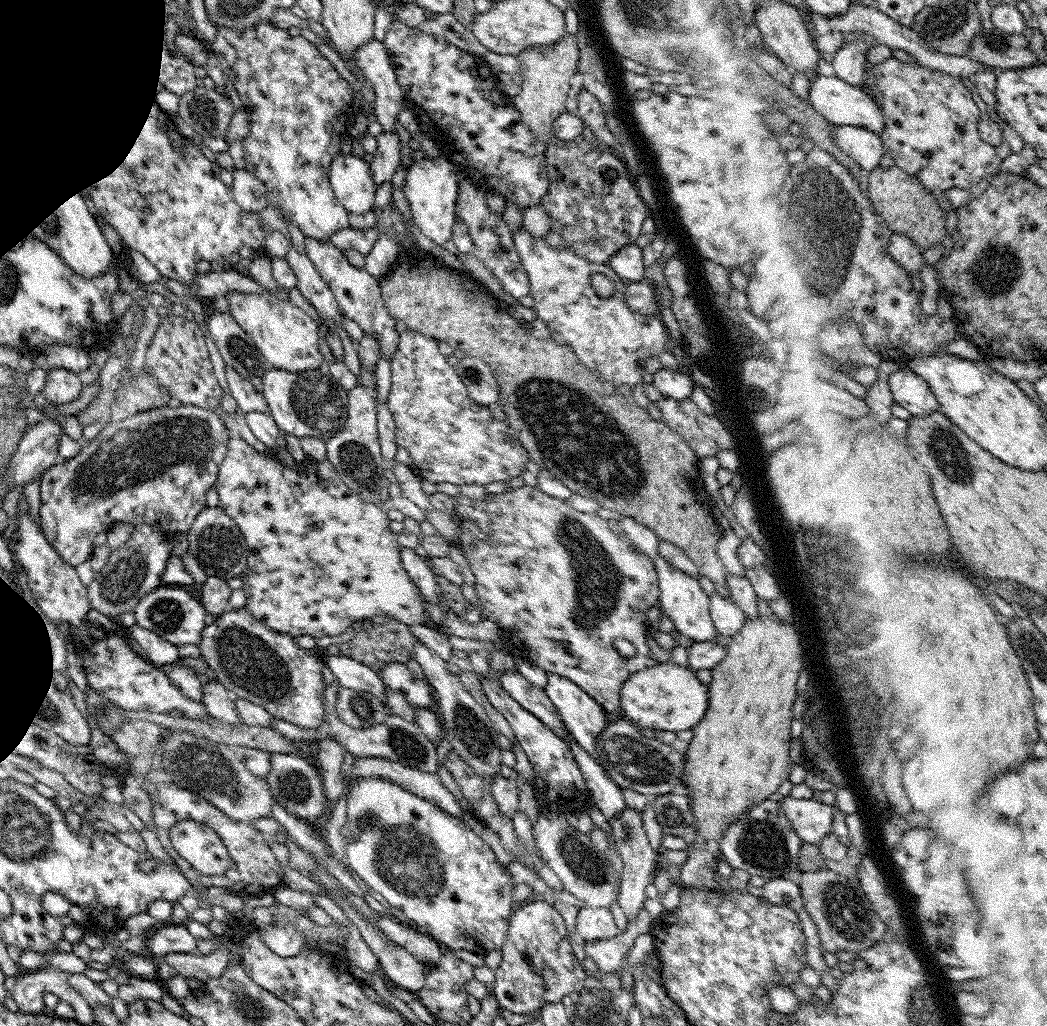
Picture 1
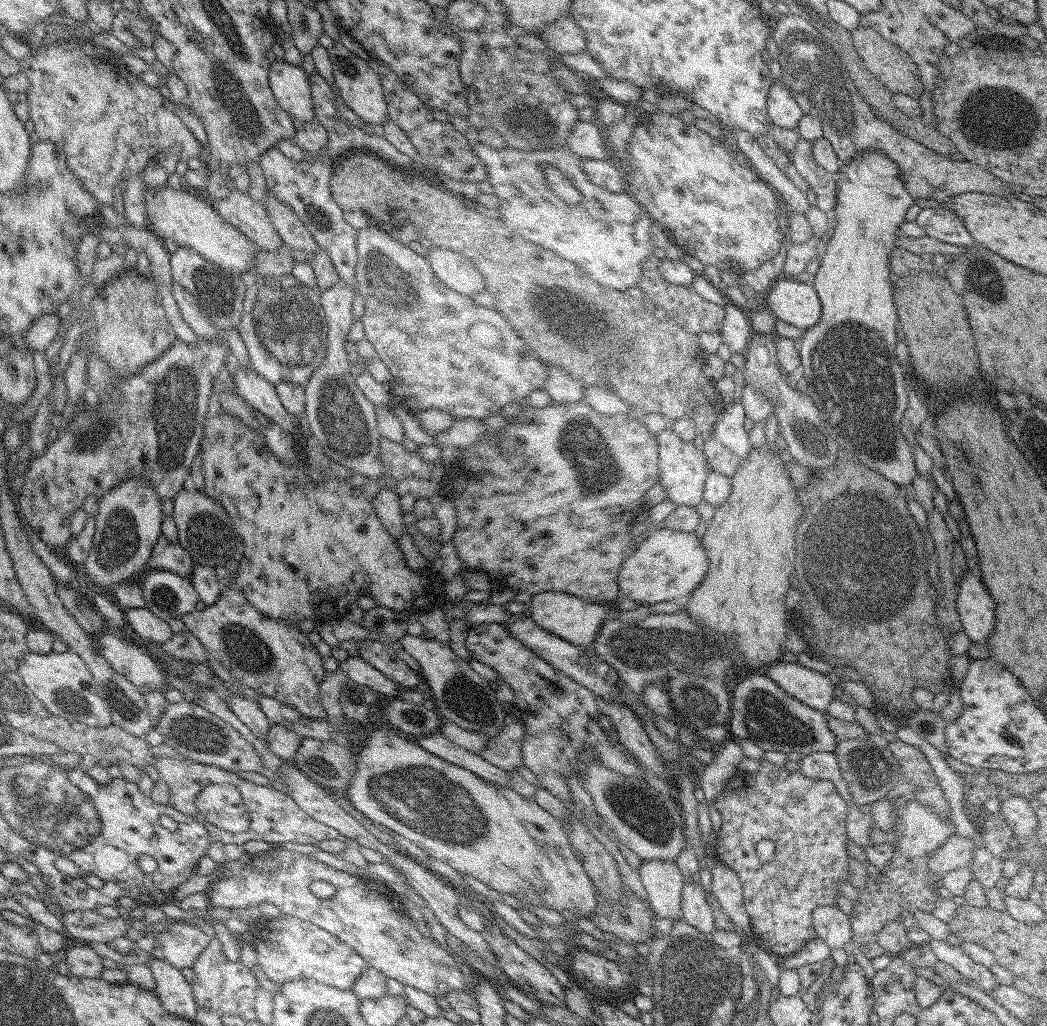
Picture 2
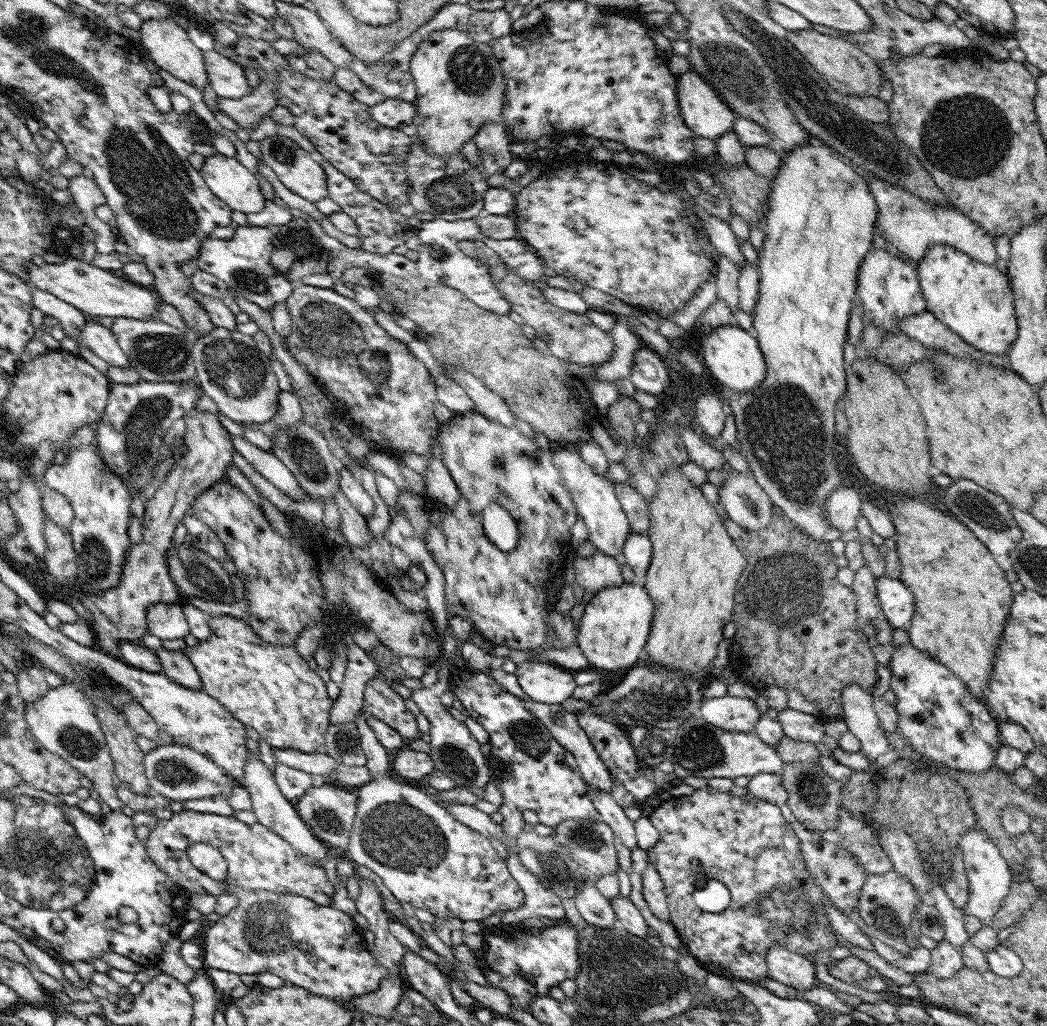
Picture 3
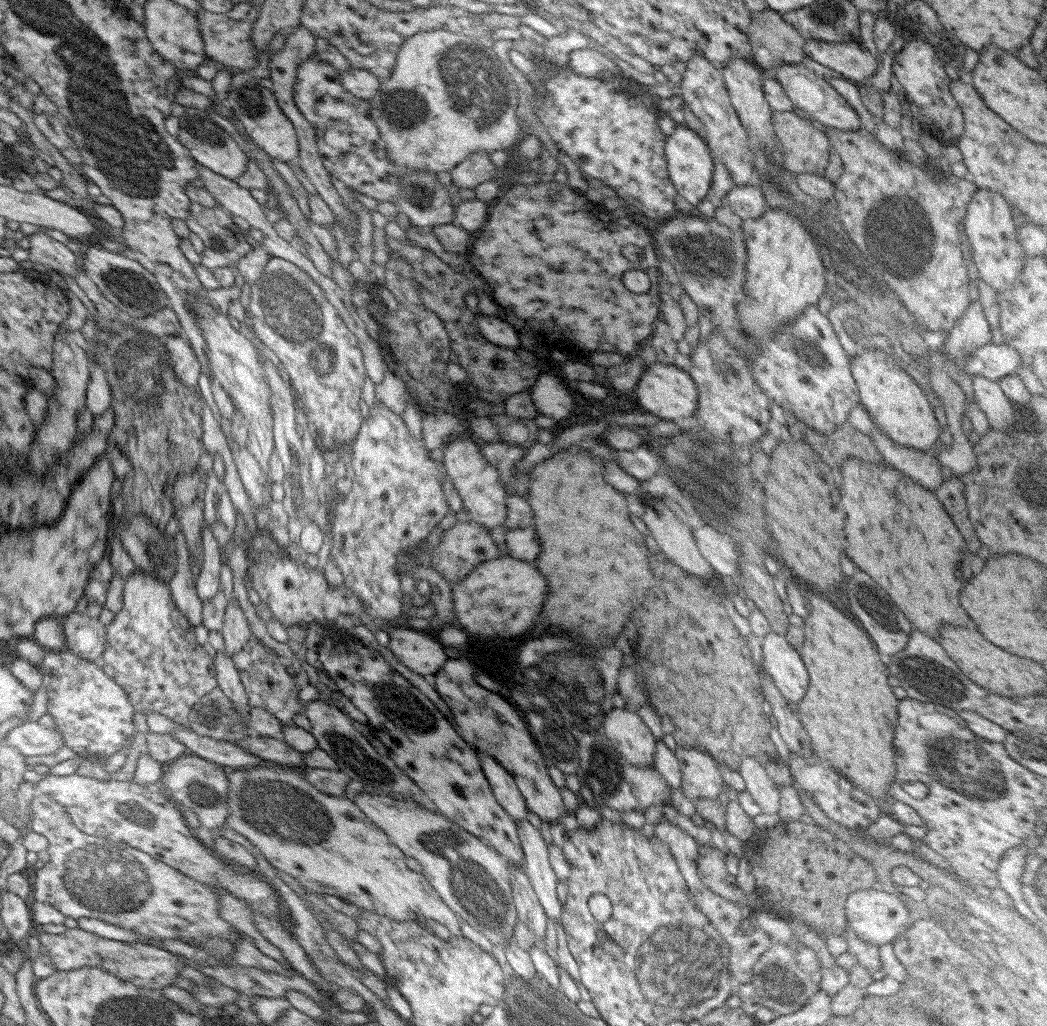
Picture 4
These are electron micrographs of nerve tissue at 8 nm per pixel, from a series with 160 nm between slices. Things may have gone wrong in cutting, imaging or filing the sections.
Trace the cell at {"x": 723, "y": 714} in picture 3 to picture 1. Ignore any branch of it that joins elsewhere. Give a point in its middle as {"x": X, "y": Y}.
{"x": 811, "y": 819}

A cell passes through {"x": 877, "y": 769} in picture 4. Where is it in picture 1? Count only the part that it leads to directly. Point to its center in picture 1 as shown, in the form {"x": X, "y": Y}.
{"x": 979, "y": 707}

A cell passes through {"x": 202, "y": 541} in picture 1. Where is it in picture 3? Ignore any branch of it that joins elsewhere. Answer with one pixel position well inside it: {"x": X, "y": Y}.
{"x": 193, "y": 572}

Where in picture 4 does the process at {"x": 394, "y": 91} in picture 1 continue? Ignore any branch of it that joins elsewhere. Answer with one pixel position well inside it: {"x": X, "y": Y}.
{"x": 227, "y": 40}

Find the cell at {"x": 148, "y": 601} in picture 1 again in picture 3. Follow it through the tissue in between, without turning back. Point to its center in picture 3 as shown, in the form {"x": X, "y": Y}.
{"x": 165, "y": 621}

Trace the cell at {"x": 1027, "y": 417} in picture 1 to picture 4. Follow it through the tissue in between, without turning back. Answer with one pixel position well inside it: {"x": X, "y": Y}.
{"x": 889, "y": 396}

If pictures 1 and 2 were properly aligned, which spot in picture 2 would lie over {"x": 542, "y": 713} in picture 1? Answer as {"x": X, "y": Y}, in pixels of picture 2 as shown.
{"x": 520, "y": 639}

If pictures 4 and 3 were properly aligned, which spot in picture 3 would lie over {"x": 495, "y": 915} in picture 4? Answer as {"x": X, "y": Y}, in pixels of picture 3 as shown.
{"x": 577, "y": 891}

